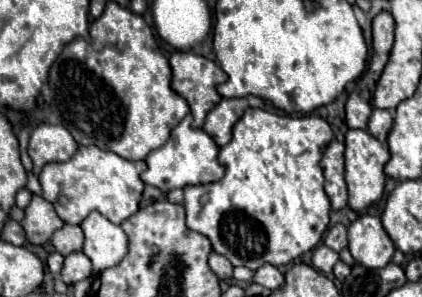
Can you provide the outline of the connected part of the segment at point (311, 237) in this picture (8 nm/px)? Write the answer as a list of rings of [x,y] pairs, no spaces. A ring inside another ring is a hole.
[[[246,108],[244,116],[236,122],[234,126],[234,132],[232,132],[232,140],[220,148],[220,160],[222,164],[226,166],[226,174],[222,180],[218,182],[212,182],[212,184],[202,184],[202,186],[186,186],[184,188],[184,206],[186,206],[186,224],[194,230],[194,232],[200,232],[204,234],[210,242],[212,242],[212,248],[218,252],[218,254],[224,254],[234,266],[246,266],[250,270],[258,270],[262,264],[274,264],[274,266],[284,266],[284,264],[290,264],[294,258],[298,258],[300,254],[312,250],[324,230],[328,228],[328,220],[330,220],[330,200],[324,192],[324,176],[322,176],[322,168],[320,168],[320,158],[326,150],[326,146],[330,144],[330,140],[334,138],[332,134],[332,128],[326,120],[322,120],[320,116],[280,116],[280,114],[272,114],[272,112],[266,112],[266,110],[260,110],[260,108]]]

